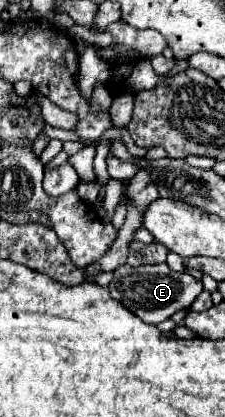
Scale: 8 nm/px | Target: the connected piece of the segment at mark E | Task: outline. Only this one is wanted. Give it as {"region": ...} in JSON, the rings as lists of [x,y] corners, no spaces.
{"region":[[[153,264],[153,266],[119,266],[113,272],[113,280],[109,282],[111,298],[121,302],[127,310],[139,316],[147,324],[159,324],[171,318],[177,310],[189,308],[193,300],[203,292],[203,284],[195,280],[187,272],[173,272],[167,264]]]}

